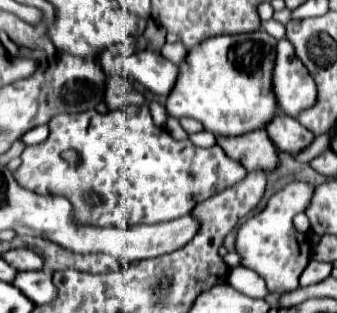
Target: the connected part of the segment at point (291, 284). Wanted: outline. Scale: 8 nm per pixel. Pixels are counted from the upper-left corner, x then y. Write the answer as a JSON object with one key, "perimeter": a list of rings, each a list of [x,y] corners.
{"perimeter":[[[293,182],[285,186],[281,192],[277,192],[253,218],[249,218],[237,232],[235,248],[241,256],[243,266],[255,270],[267,284],[269,292],[291,292],[299,286],[299,276],[309,264],[309,242],[305,234],[299,234],[293,228],[293,216],[303,212],[311,200],[313,186],[305,182]]]}

